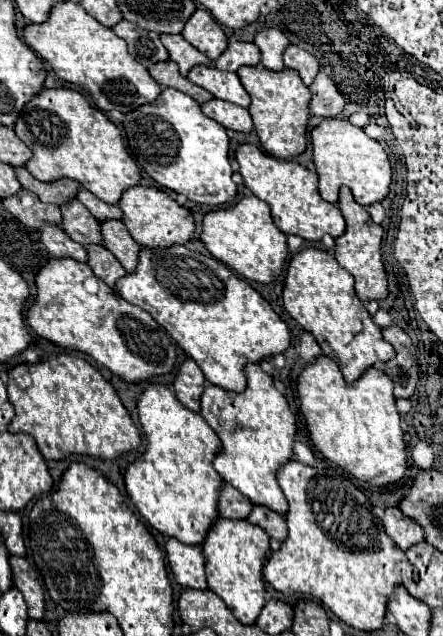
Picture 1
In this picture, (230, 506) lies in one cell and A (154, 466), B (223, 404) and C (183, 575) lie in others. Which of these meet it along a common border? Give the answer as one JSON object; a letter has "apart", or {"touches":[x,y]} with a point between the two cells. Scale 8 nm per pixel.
{"A":{"touches":[217,498]},"B":{"touches":[238,490]},"C":"apart"}

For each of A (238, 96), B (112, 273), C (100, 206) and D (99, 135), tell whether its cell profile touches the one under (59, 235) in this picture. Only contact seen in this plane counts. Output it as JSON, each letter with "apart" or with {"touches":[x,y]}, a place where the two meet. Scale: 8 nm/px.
{"A":"apart","B":{"touches":[86,253]},"C":"apart","D":"apart"}

